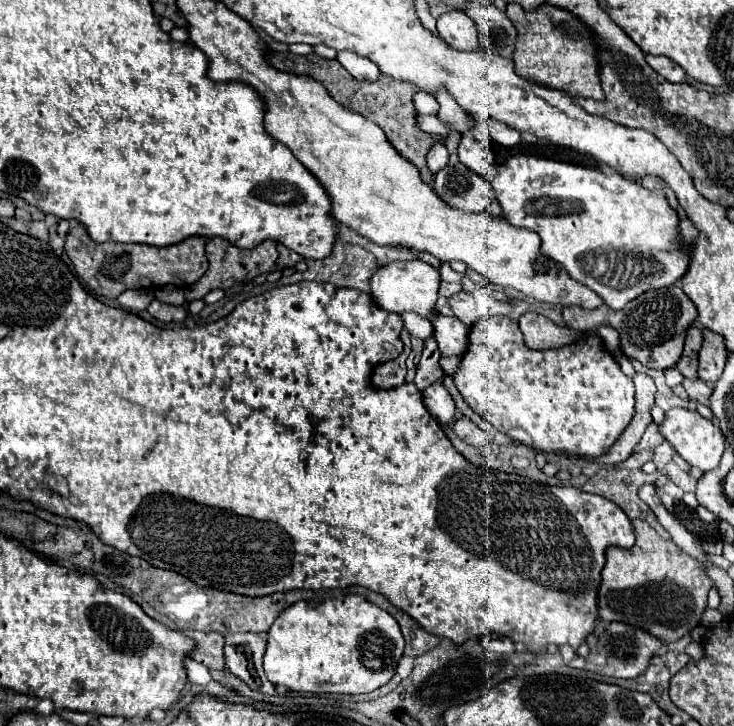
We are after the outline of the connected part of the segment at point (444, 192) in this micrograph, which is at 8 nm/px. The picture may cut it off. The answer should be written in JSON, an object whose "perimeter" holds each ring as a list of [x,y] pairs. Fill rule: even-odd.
{"perimeter":[[[462,163],[440,169],[434,175],[434,191],[452,209],[466,213],[482,213],[494,201],[492,185]]]}

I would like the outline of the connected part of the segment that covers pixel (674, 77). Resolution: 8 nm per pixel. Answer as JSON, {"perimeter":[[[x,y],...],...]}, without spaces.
{"perimeter":[[[646,55],[646,63],[660,73],[664,79],[672,81],[672,83],[682,83],[686,81],[686,73],[684,69],[680,69],[680,65],[676,65],[672,59],[668,57],[654,57],[654,55]]]}

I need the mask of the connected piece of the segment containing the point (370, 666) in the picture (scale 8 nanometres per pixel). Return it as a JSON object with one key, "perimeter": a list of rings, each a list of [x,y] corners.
{"perimeter":[[[342,595],[318,605],[298,601],[268,631],[264,671],[270,683],[312,693],[370,693],[396,673],[404,651],[398,621],[364,595]]]}

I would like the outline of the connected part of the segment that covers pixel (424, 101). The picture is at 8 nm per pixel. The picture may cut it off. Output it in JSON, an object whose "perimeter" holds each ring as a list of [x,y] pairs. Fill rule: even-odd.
{"perimeter":[[[418,91],[414,95],[414,107],[418,115],[436,115],[438,113],[438,101],[424,91]]]}

